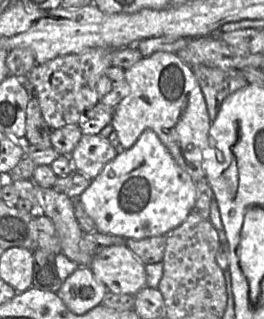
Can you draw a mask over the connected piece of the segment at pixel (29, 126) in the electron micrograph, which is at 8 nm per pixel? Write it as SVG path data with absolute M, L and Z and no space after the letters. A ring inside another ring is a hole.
M27 76L18 77L22 80L28 94L28 104L26 109L26 134L24 137L31 146L39 148L52 147L52 129L46 123L37 96L37 92Z

